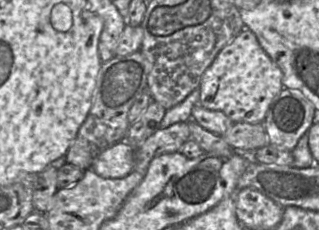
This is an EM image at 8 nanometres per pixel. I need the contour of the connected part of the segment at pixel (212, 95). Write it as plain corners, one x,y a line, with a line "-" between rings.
244,28
225,45
204,71
198,104
222,111
233,123
263,123
267,111
283,89
282,71
260,46
255,34

